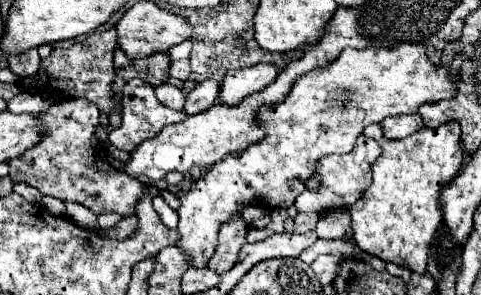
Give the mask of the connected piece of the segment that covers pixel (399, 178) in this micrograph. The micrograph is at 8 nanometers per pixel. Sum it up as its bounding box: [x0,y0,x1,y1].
[348,122,464,274]

